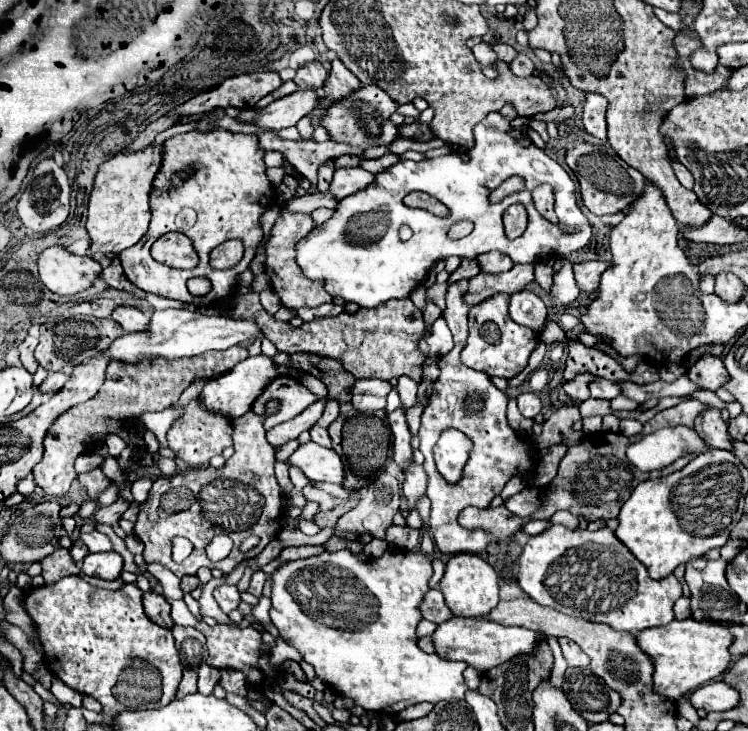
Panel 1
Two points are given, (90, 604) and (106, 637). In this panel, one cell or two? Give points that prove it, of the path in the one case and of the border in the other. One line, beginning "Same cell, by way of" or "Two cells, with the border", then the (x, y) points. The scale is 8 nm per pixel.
Same cell, by way of (96, 621)

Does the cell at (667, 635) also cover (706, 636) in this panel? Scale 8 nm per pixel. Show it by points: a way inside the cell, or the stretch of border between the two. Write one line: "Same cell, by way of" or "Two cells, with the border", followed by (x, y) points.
Same cell, by way of (686, 640)

